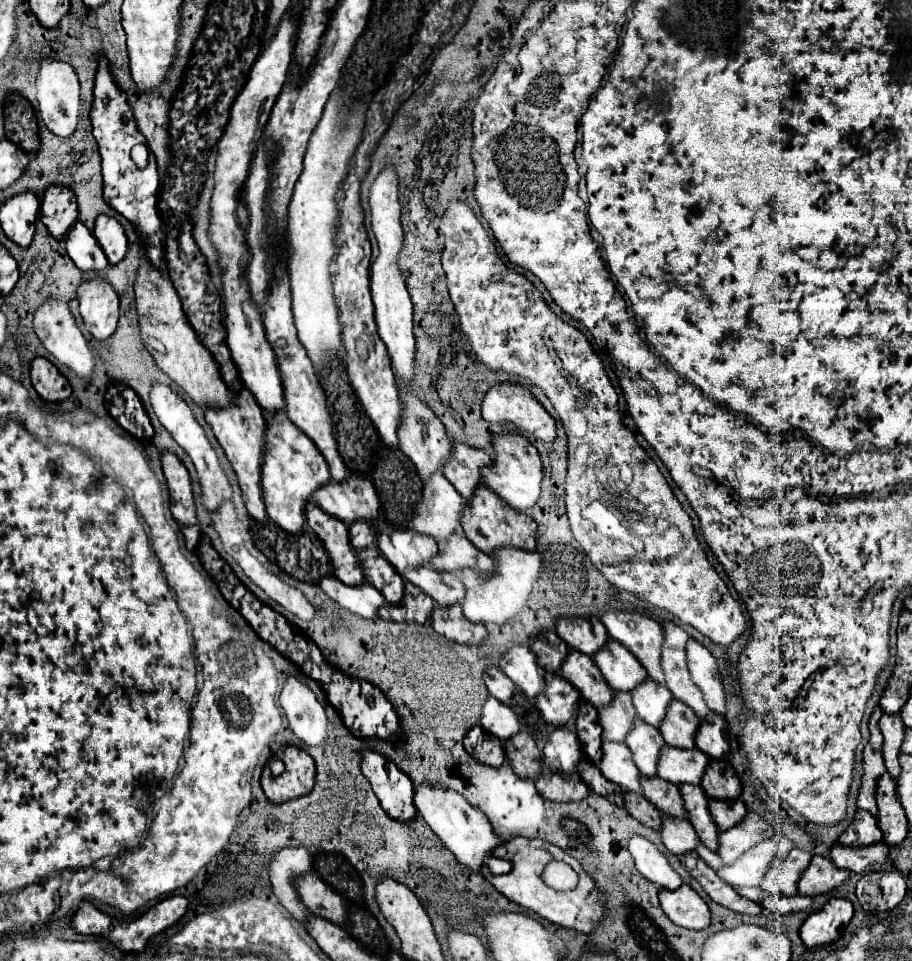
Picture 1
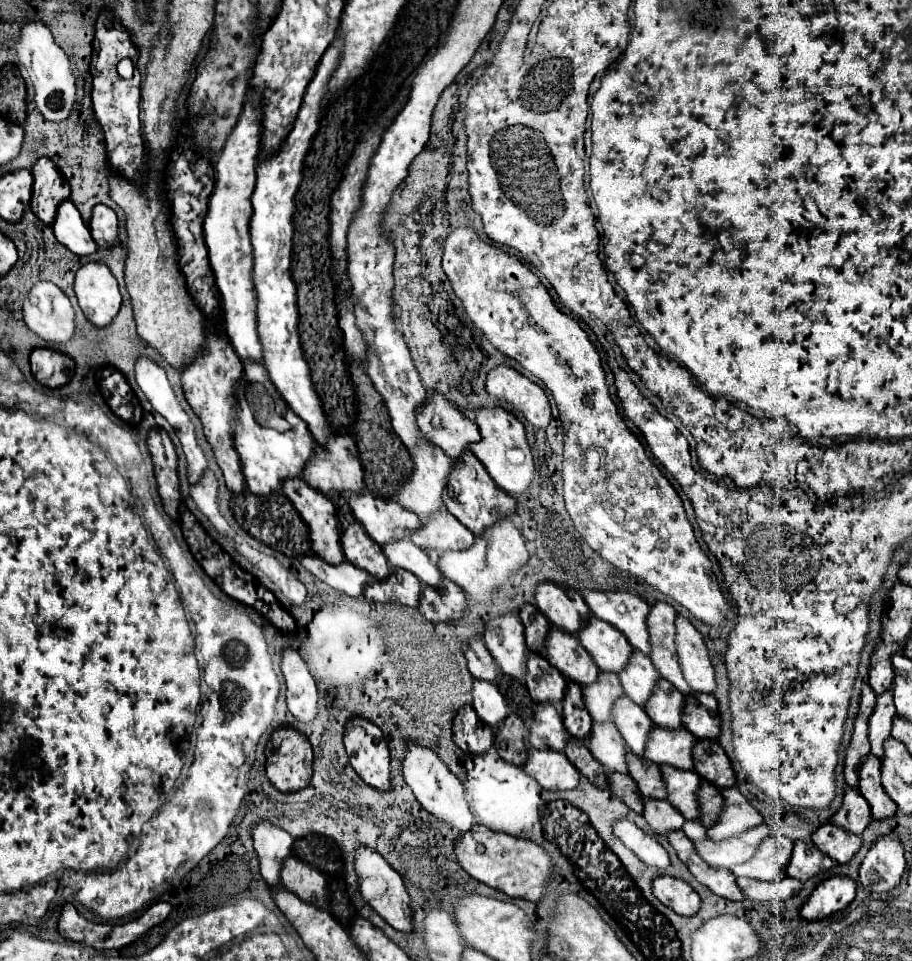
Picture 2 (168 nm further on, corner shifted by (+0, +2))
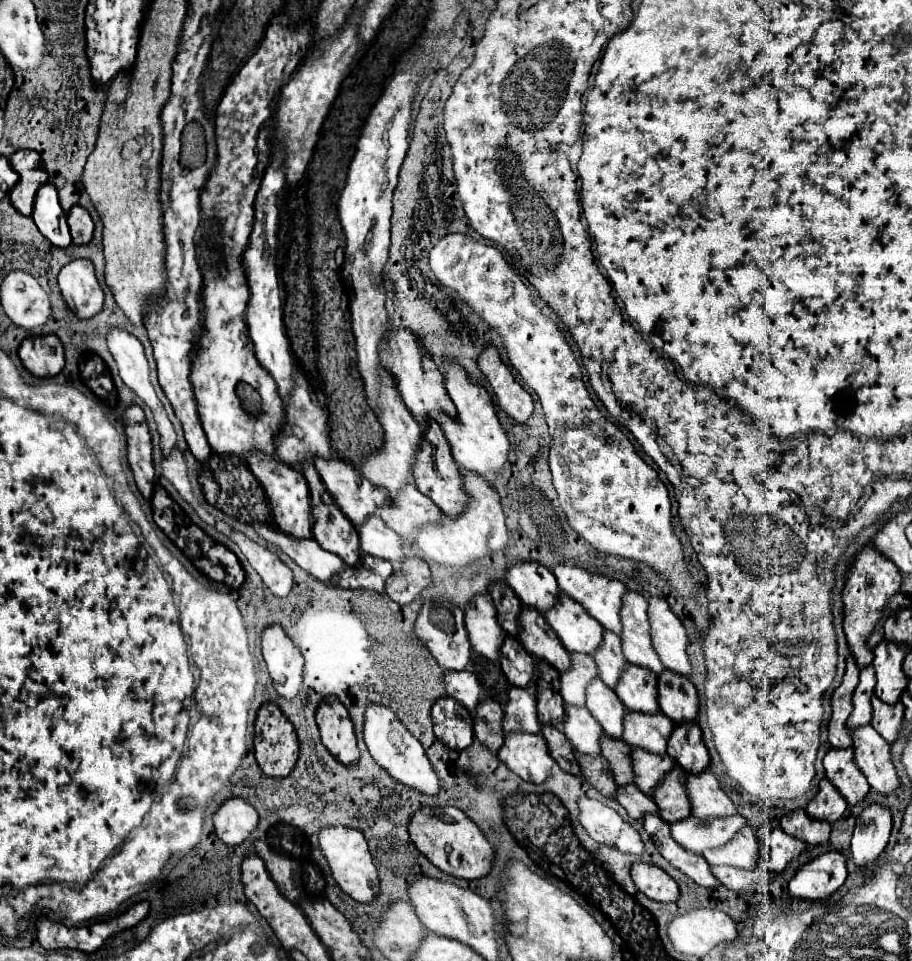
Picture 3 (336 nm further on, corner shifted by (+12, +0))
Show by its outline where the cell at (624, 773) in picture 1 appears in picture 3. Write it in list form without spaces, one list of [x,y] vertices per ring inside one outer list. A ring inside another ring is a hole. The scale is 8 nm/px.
[[[567,705],[567,725],[563,725],[563,733],[577,753],[589,757],[601,755],[603,729],[595,717],[591,717],[589,709],[571,709],[571,705]]]

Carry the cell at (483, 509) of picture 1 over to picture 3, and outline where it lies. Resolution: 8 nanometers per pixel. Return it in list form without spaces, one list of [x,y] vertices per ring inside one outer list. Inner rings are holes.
[[[431,425],[423,433],[423,449],[419,449],[419,459],[415,461],[415,483],[421,493],[425,493],[447,517],[459,517],[467,507],[467,491],[463,485],[463,475],[451,457],[451,449],[439,425]]]

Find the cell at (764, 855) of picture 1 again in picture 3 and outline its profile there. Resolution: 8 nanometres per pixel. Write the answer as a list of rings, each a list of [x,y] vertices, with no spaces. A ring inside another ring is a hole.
[[[735,815],[731,819],[719,821],[695,821],[695,817],[687,817],[671,825],[673,839],[687,851],[695,855],[703,855],[707,849],[719,849],[727,845],[741,829],[747,825],[747,819]]]

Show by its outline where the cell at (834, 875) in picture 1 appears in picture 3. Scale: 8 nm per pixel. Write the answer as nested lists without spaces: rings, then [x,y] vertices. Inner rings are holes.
[[[779,827],[771,829],[765,845],[769,849],[769,869],[773,869],[775,873],[783,873],[791,865],[791,861],[795,861],[801,853],[807,851],[807,845],[803,841],[789,837]]]

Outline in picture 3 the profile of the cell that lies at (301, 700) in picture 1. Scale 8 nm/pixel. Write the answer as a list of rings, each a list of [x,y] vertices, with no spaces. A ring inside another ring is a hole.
[[[271,625],[263,631],[263,657],[277,693],[293,701],[301,689],[303,657],[281,625]]]

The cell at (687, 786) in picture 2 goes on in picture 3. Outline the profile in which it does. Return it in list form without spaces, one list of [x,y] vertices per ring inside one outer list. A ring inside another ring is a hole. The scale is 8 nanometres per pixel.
[[[633,749],[633,769],[635,769],[635,785],[649,797],[657,789],[657,785],[665,779],[665,775],[675,767],[671,757],[655,757],[653,753],[643,753],[643,749]]]

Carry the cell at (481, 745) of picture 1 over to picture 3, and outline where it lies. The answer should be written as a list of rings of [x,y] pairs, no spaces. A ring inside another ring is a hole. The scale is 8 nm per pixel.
[[[443,697],[431,711],[435,735],[449,749],[463,751],[473,743],[473,715],[451,697]]]

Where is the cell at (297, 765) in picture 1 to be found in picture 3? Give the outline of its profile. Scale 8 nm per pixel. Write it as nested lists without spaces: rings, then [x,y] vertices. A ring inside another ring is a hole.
[[[265,703],[255,721],[255,757],[267,777],[287,777],[299,755],[299,741],[293,725],[273,703]]]

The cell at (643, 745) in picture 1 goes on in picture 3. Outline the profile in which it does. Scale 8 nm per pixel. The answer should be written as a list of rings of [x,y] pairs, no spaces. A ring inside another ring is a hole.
[[[601,679],[591,681],[587,689],[587,709],[599,721],[607,737],[611,739],[623,737],[623,719],[627,715],[627,707],[621,703],[613,689],[603,685]]]

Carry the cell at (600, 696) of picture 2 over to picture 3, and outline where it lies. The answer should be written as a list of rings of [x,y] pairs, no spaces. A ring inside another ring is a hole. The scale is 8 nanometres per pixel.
[[[579,653],[571,655],[573,667],[567,673],[561,673],[561,693],[563,701],[567,705],[575,707],[585,707],[585,695],[587,695],[587,685],[599,677],[597,665],[593,657],[583,657]]]

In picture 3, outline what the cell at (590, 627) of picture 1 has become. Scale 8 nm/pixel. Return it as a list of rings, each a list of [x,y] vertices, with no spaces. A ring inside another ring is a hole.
[[[537,563],[513,565],[507,571],[507,581],[517,597],[541,613],[551,611],[559,603],[559,587],[555,575]]]

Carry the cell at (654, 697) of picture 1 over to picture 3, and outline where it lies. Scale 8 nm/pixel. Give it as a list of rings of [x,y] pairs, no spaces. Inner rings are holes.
[[[605,631],[603,645],[595,651],[593,659],[597,661],[597,667],[599,667],[599,679],[611,689],[615,689],[627,665],[627,659],[621,651],[621,639],[615,633]]]

